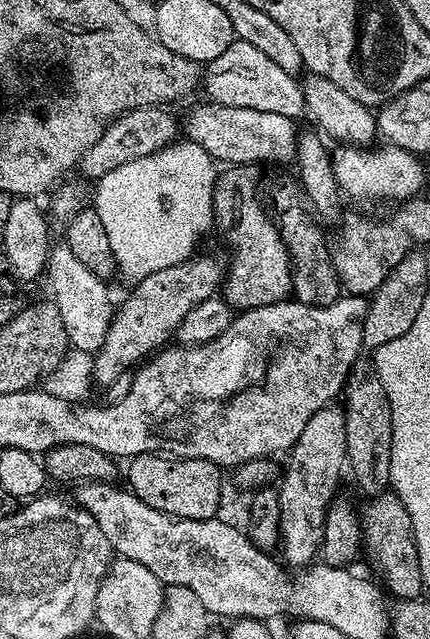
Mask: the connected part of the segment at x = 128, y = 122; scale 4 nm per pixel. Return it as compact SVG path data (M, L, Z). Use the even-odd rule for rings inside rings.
M164 106L140 107L139 109L131 109L125 111L110 123L109 128L95 141L95 145L91 145L91 149L87 149L87 153L81 156L79 171L82 171L90 181L101 179L107 173L111 173L111 169L119 169L119 165L127 165L127 161L139 161L139 157L147 157L151 153L155 153L159 149L168 147L174 142L179 135L179 123L173 120L172 110L166 109Z

